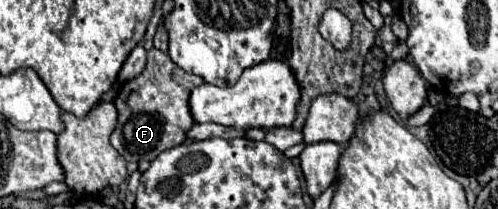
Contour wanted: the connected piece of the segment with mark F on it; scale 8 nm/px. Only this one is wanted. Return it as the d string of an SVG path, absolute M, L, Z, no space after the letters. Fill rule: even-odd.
M151 49L147 53L147 67L143 69L143 73L127 81L115 99L119 117L111 133L111 145L129 163L153 161L159 153L181 145L185 141L183 135L195 125L189 111L189 95L191 89L201 83L201 77L191 75L171 63L167 53Z

